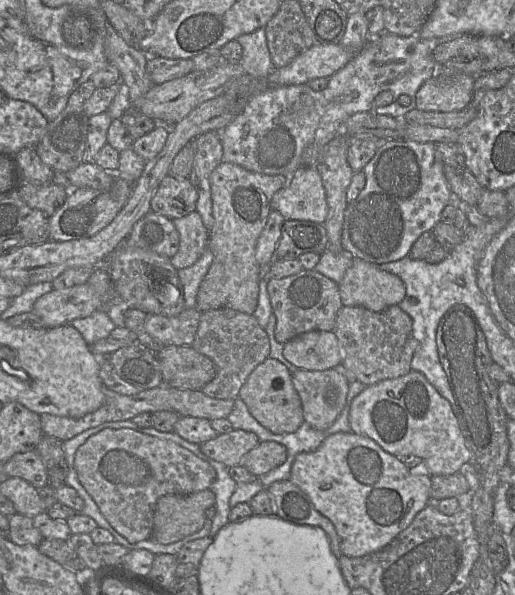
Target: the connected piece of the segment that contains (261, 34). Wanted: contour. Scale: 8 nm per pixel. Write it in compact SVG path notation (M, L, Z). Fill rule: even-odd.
M265 28L237 38L243 55L239 64L247 75L256 80L265 80L276 69L267 45Z

